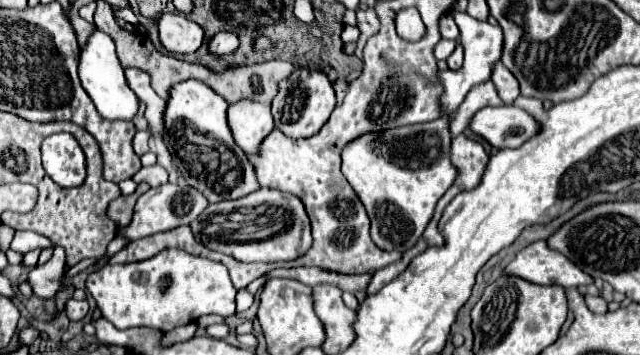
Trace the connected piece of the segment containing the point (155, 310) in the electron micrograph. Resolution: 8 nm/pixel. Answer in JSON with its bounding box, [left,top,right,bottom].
[87,249,237,331]

